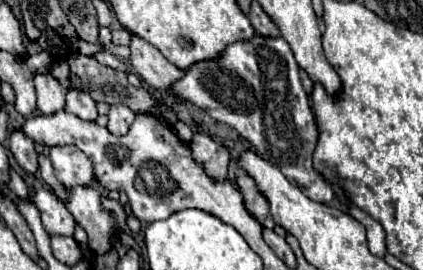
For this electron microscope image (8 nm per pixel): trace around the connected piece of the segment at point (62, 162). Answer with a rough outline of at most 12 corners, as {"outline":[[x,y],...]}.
{"outline":[[76,145],[48,151],[64,187],[90,185],[90,159]]}

